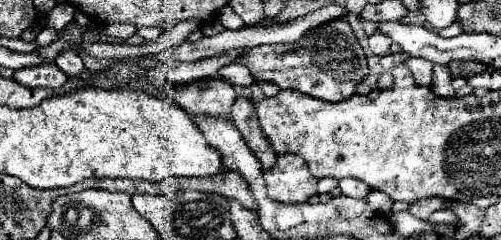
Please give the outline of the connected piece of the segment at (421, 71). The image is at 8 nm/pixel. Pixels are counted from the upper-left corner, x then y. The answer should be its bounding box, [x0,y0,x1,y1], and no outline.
[406,58,434,86]

